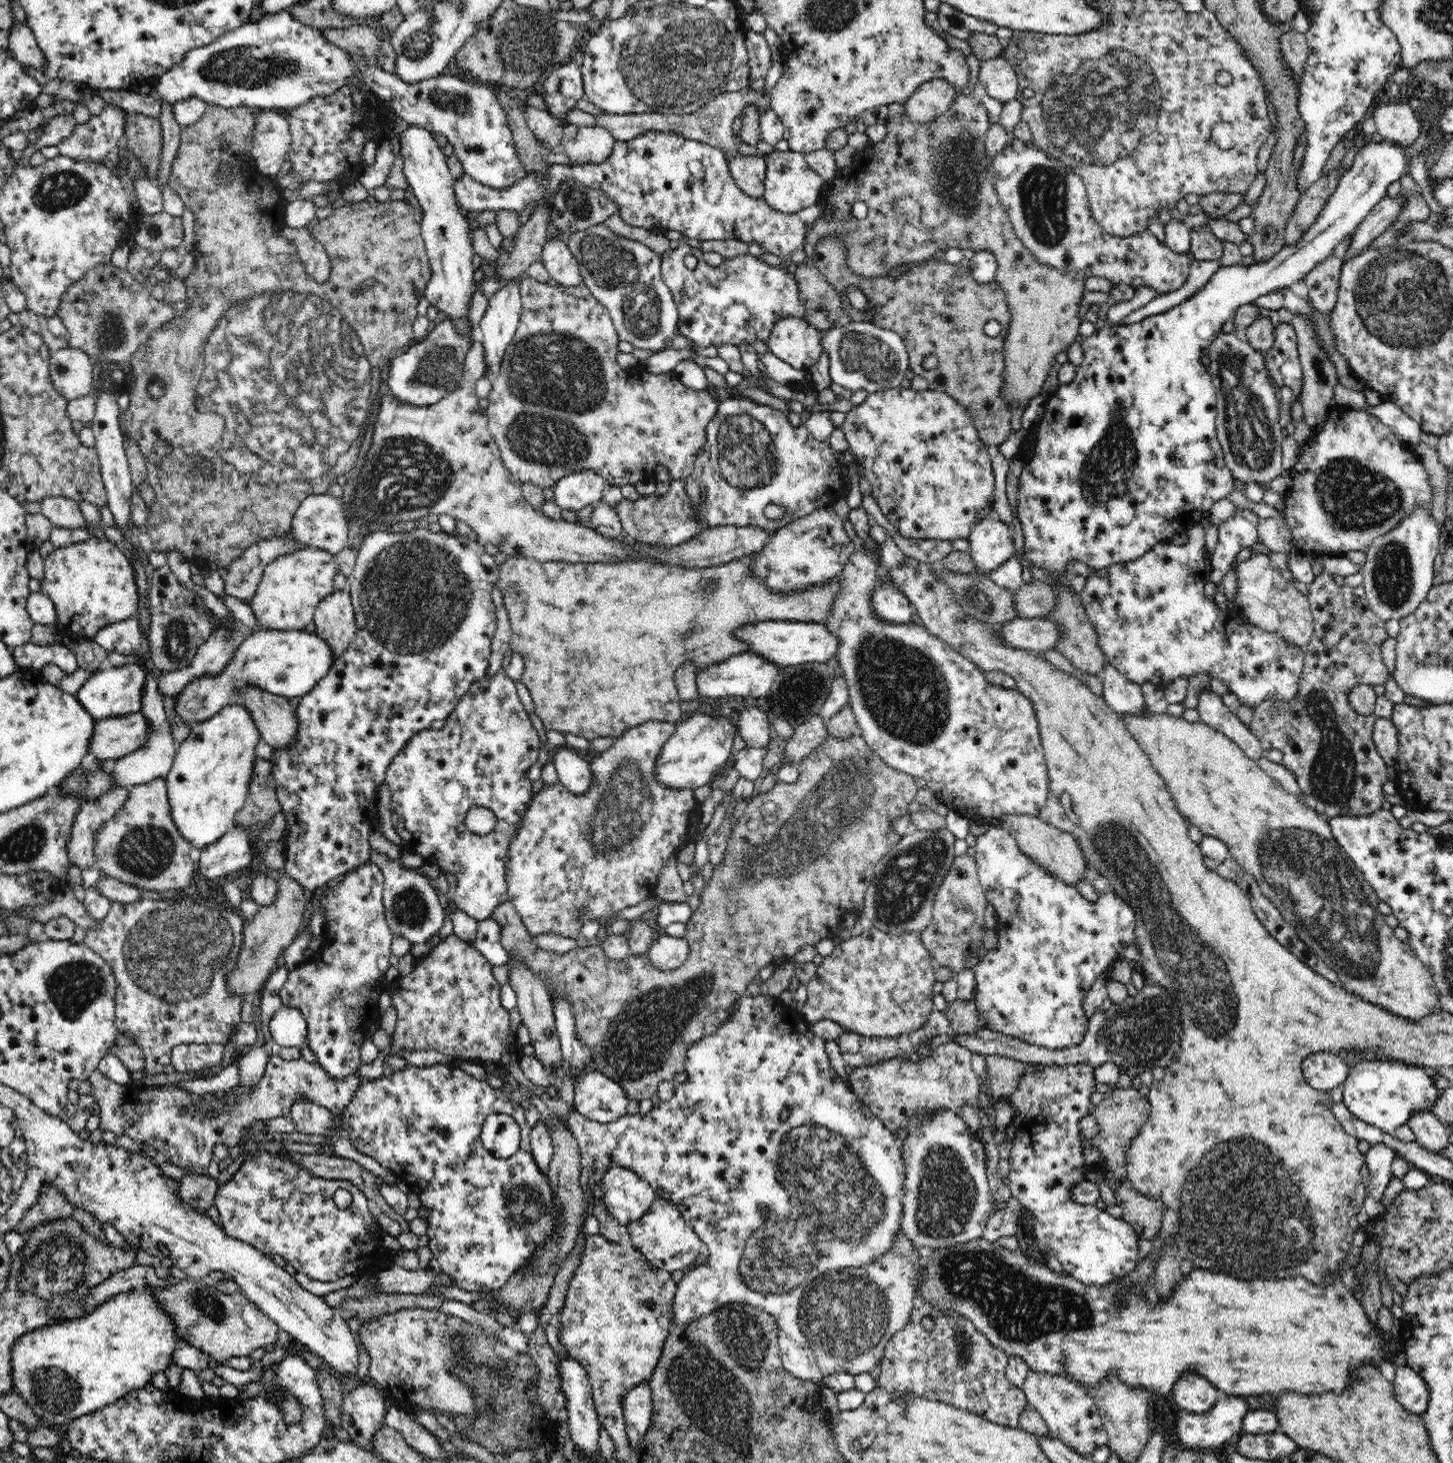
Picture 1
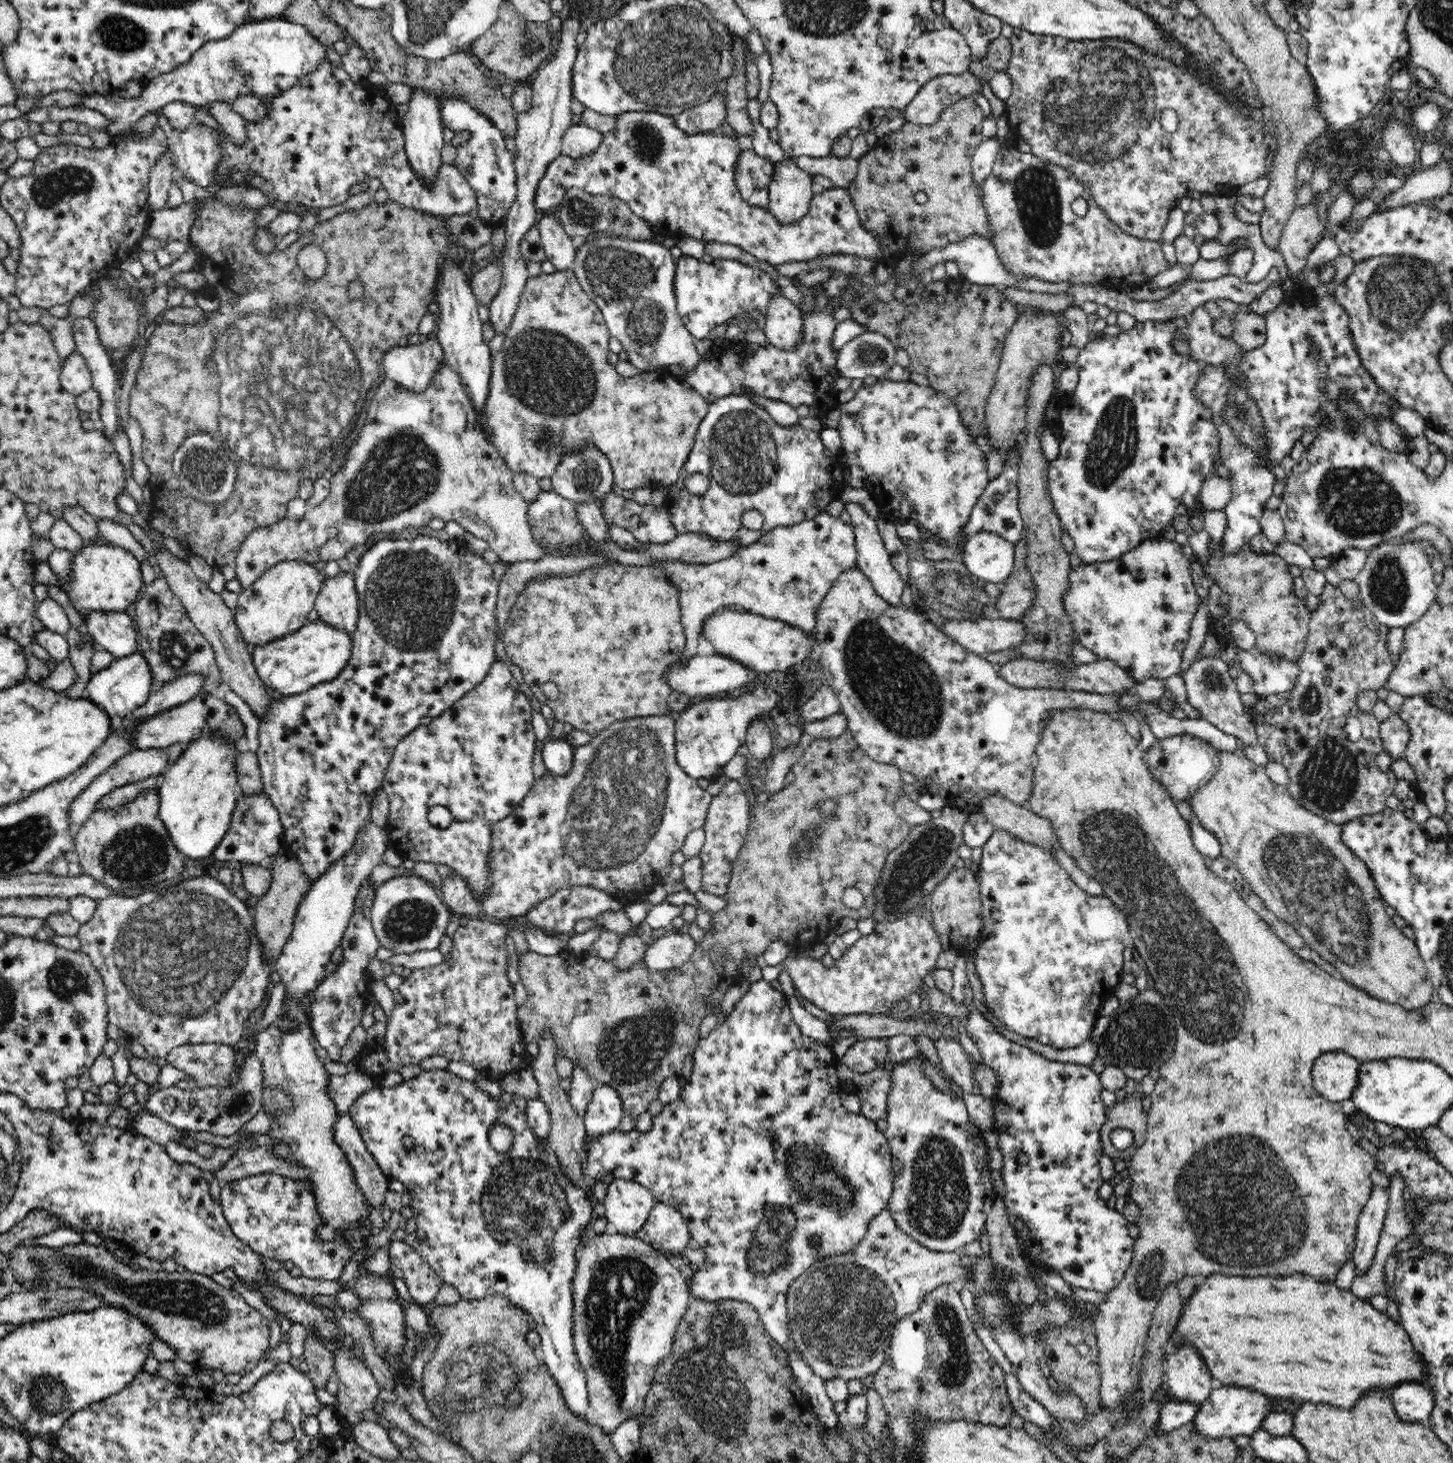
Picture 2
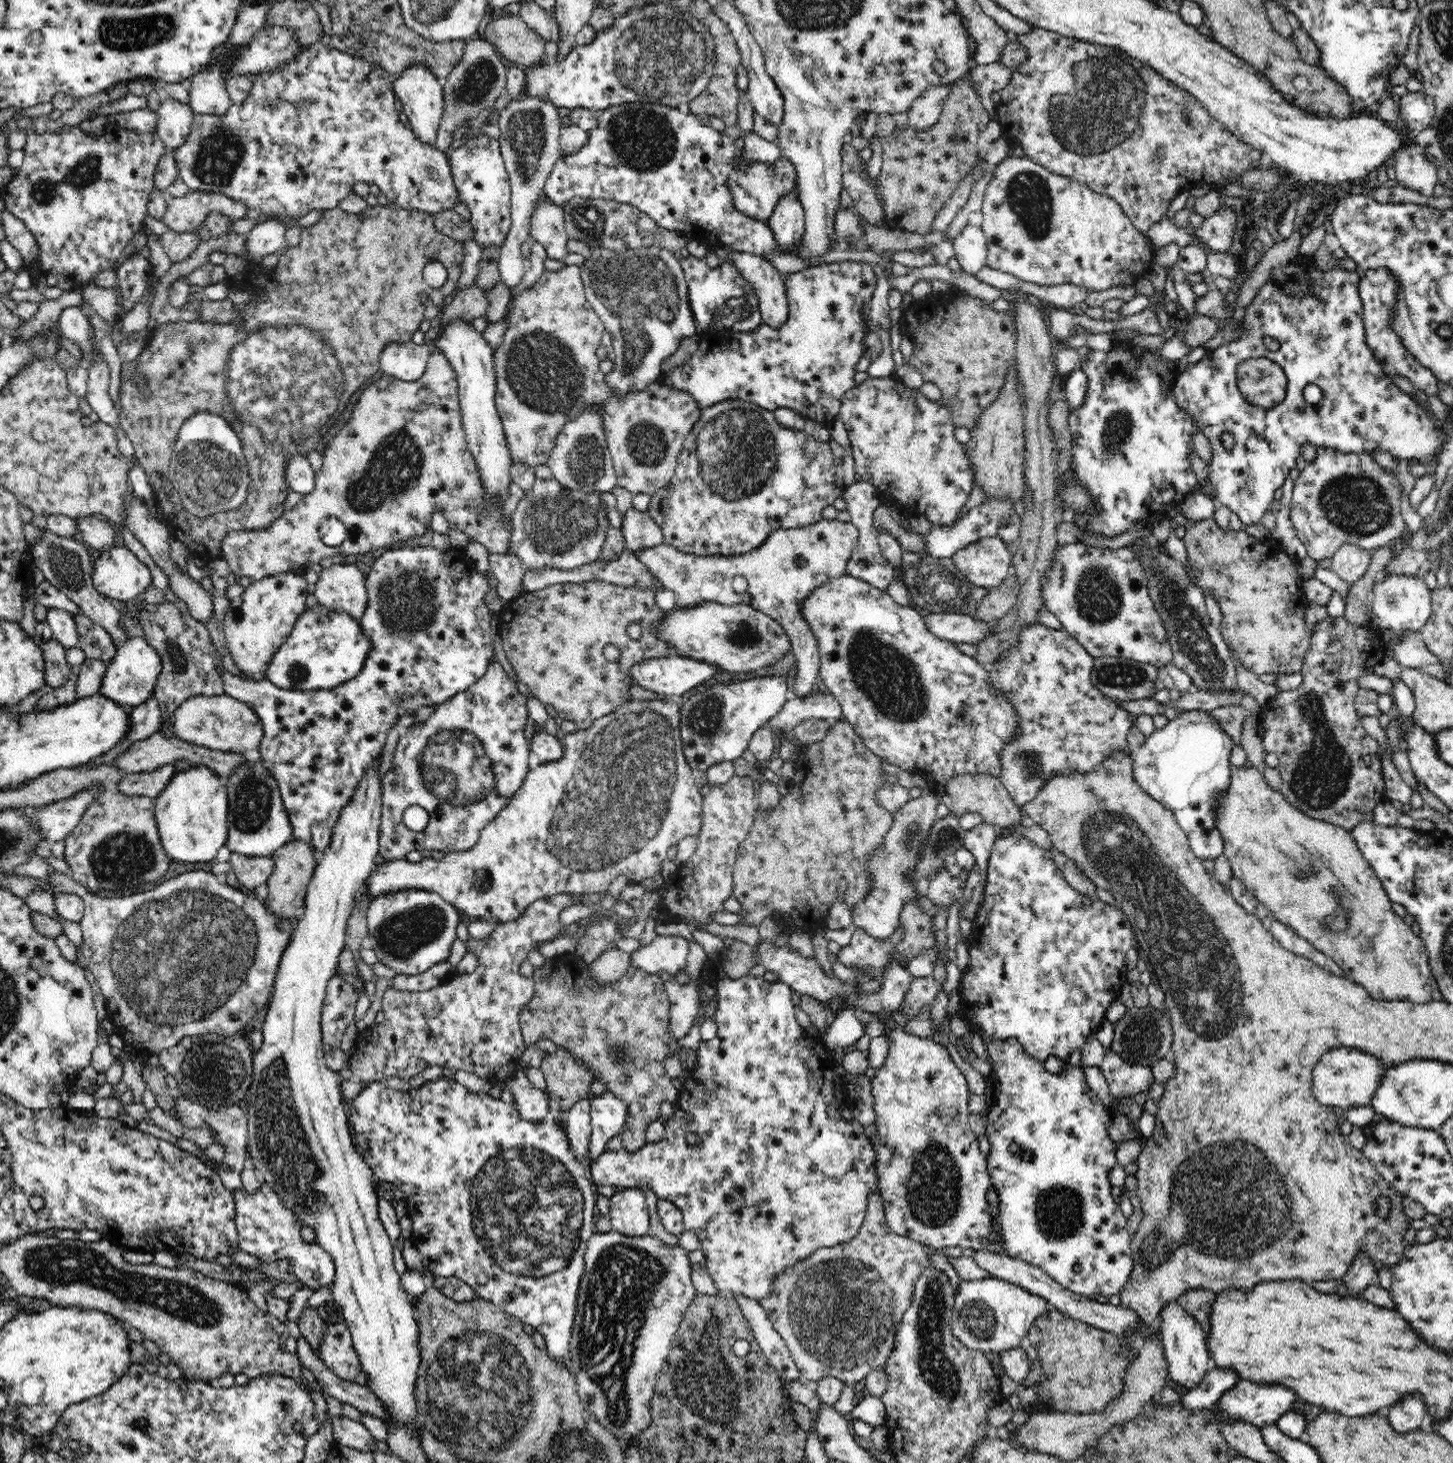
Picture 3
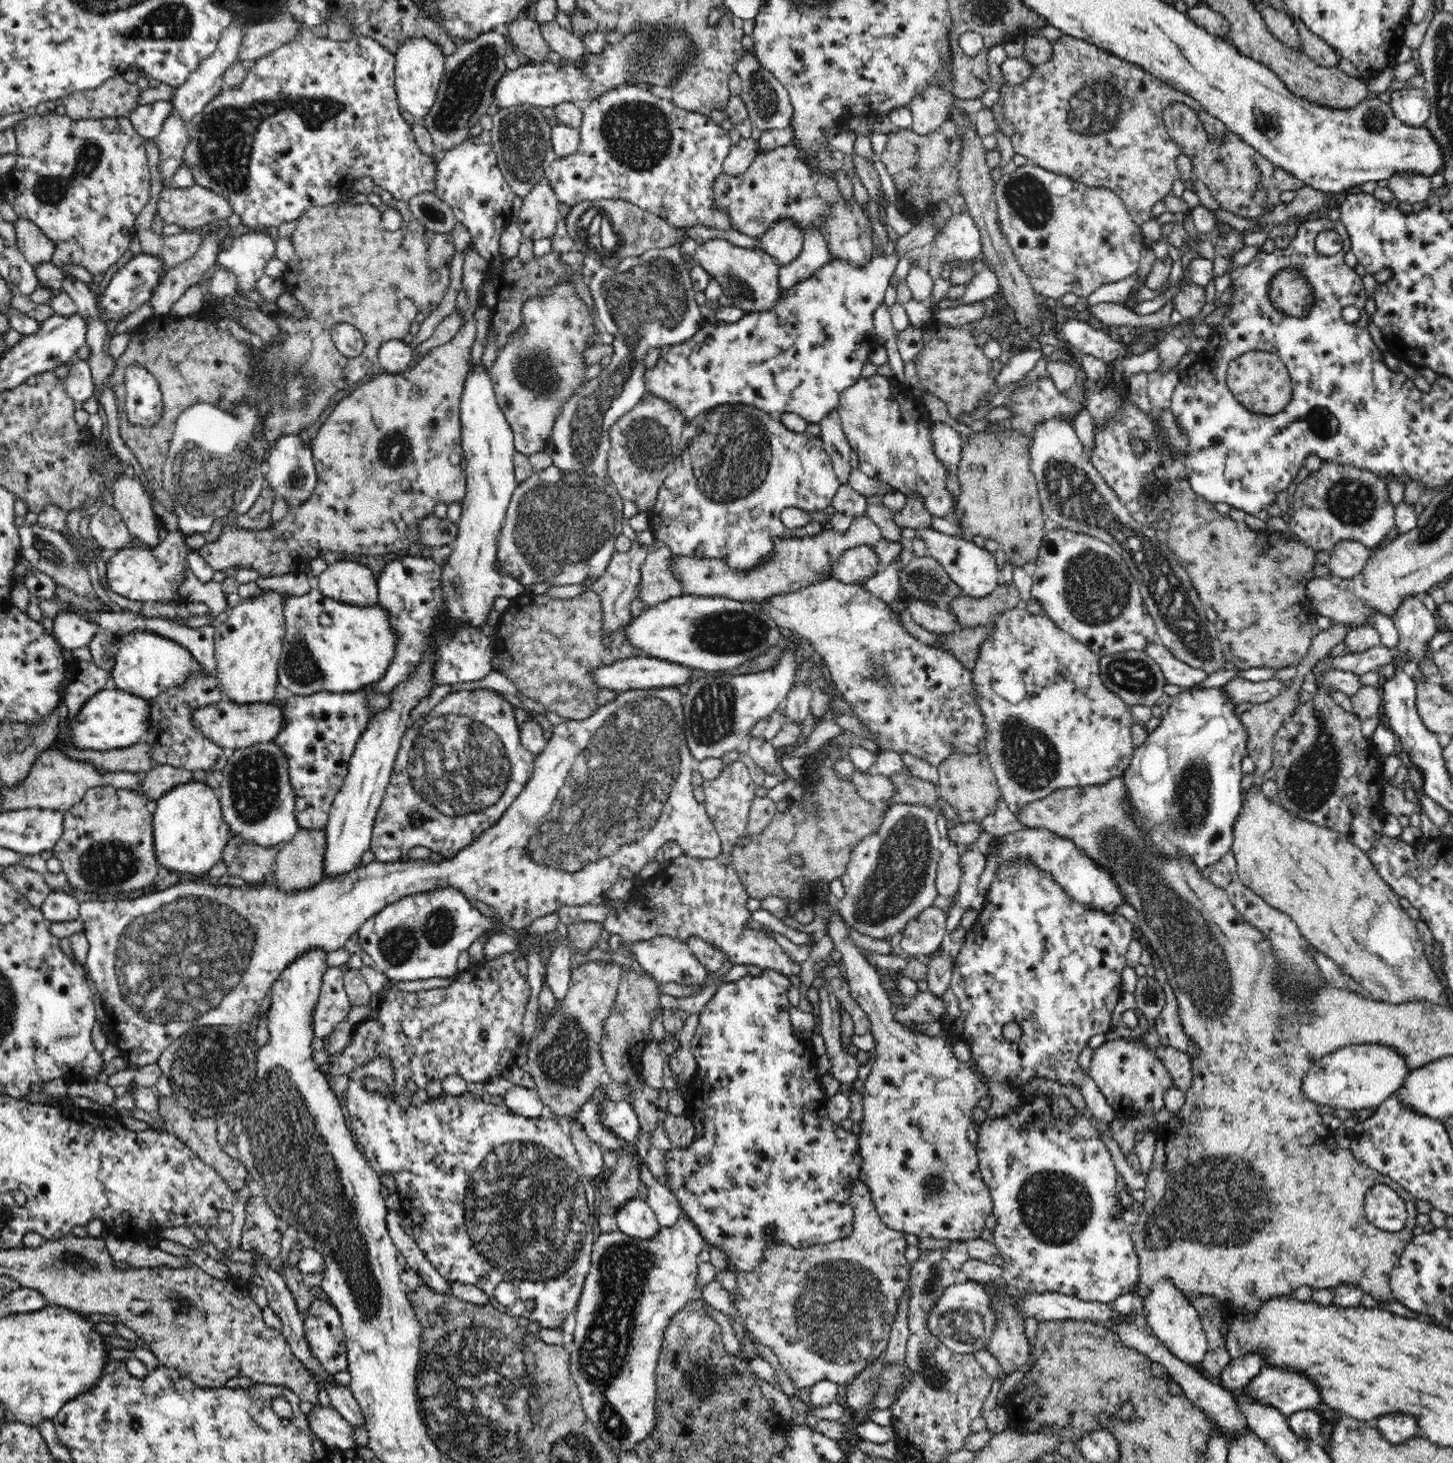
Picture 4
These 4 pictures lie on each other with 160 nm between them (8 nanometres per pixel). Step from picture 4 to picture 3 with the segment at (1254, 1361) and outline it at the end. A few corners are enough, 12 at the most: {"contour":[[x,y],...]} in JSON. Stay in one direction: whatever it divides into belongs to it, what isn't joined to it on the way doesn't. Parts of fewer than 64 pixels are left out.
{"contour":[[1231,1368],[1209,1369],[1180,1398],[1189,1412],[1212,1409],[1239,1376]]}

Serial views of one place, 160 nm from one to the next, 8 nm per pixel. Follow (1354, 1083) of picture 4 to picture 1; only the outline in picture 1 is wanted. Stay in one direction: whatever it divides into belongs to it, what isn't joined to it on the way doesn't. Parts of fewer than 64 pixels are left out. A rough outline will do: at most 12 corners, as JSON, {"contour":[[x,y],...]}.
{"contour":[[1339,1054],[1306,1056],[1301,1069],[1312,1088],[1344,1084],[1351,1068]]}

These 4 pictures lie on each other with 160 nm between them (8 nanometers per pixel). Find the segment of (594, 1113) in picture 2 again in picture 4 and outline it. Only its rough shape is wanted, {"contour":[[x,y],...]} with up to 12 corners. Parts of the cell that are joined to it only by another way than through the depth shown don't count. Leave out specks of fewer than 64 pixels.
{"contour":[[628,1102],[605,1104],[606,1129],[633,1144],[641,1121]]}

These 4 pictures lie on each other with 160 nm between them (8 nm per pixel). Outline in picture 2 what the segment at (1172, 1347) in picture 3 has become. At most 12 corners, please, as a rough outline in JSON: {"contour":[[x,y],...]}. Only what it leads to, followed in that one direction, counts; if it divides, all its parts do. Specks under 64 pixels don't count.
{"contour":[[1194,1348],[1168,1354],[1168,1386],[1201,1404],[1213,1376]]}

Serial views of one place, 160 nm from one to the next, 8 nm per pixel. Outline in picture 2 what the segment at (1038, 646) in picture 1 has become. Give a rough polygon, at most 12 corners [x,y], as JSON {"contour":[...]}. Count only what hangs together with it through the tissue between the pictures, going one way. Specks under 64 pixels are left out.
{"contour":[[945,619],[940,630],[980,656],[1026,640],[1013,619]]}

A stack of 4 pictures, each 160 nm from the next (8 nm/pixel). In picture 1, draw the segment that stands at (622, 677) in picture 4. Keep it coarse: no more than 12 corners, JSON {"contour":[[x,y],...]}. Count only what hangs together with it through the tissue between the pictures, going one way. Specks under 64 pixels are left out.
{"contour":[[744,652],[696,673],[700,697],[766,696],[780,667]]}

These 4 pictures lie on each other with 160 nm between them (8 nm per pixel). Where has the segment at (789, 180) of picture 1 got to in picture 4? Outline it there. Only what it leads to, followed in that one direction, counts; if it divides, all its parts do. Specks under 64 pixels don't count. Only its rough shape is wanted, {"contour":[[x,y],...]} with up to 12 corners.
{"contour":[[776,222],[759,238],[779,266],[798,258],[804,235]]}

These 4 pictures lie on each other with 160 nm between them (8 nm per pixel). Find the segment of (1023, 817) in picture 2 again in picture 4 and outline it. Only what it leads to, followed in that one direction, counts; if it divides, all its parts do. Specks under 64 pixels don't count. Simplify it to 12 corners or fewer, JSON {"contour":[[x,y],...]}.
{"contour":[[984,750],[937,769],[940,797],[960,823],[996,812],[1003,795]]}

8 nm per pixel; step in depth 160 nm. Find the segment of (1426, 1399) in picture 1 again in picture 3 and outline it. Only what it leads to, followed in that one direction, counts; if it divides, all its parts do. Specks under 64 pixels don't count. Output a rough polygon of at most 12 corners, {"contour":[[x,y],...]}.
{"contour":[[1421,1396],[1393,1404],[1388,1423],[1398,1434],[1414,1430],[1426,1416]]}

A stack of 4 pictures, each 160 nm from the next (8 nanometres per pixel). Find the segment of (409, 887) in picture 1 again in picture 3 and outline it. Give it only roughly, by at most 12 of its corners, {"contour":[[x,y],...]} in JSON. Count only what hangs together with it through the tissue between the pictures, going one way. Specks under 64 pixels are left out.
{"contour":[[418,889],[370,903],[365,942],[397,975],[447,960],[456,905]]}

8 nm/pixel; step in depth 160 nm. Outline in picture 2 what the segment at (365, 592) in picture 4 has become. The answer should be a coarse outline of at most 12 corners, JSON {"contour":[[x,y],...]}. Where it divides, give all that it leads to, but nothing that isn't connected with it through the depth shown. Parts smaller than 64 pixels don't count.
{"contour":[[353,572],[326,578],[319,620],[353,634],[359,619]]}

